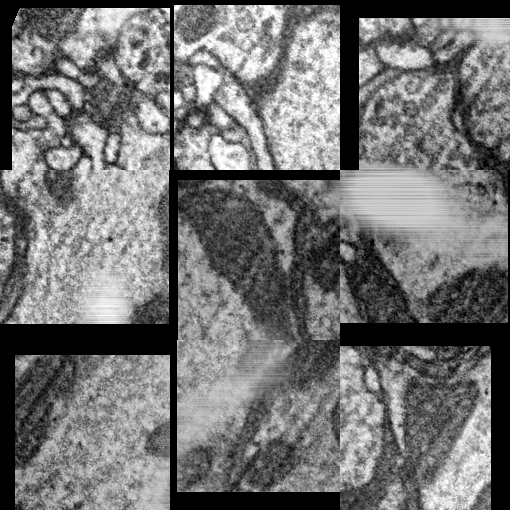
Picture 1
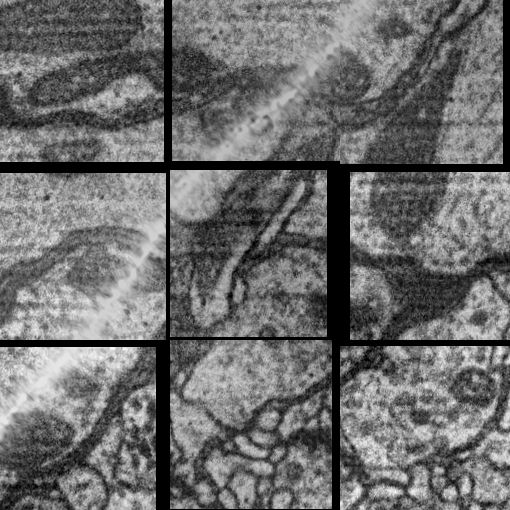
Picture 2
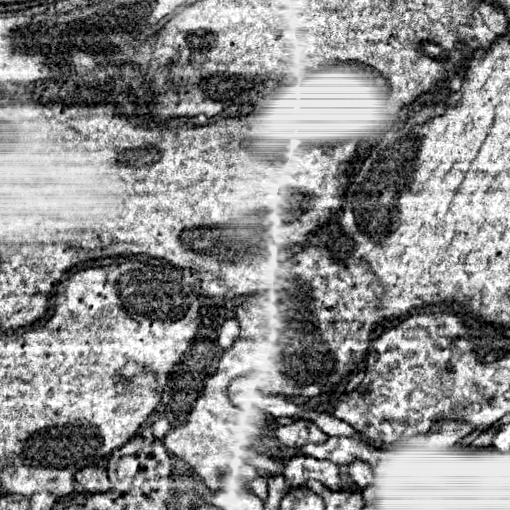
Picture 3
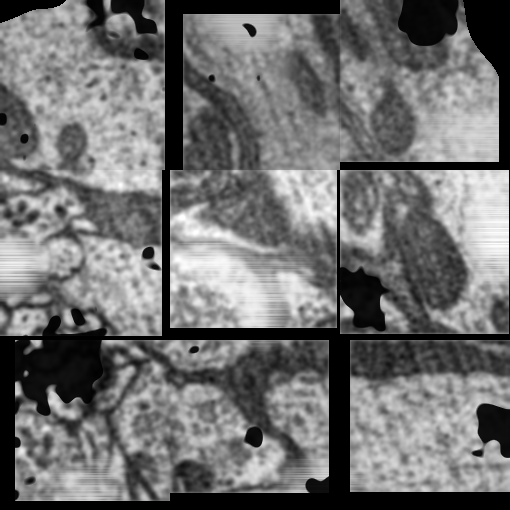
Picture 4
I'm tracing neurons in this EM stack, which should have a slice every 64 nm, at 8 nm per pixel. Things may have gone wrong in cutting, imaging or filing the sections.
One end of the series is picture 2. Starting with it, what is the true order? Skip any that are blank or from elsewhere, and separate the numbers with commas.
2, 4, 1, 3

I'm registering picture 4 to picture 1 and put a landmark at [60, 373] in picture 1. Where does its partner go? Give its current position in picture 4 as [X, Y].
[413, 201]

